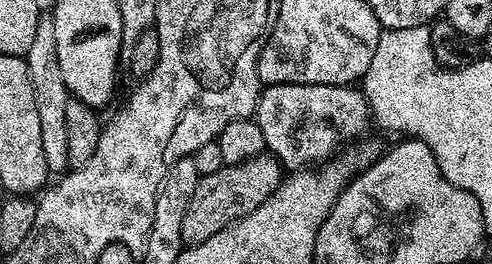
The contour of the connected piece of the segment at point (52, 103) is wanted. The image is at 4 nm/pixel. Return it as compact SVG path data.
M41 17L26 61L30 72L30 84L34 84L34 104L38 104L38 121L42 127L42 152L46 152L46 164L49 171L67 171L69 165L66 148L66 104L70 95L66 88L66 80L62 80L62 68L58 68L58 44L54 40L54 24L51 17Z

